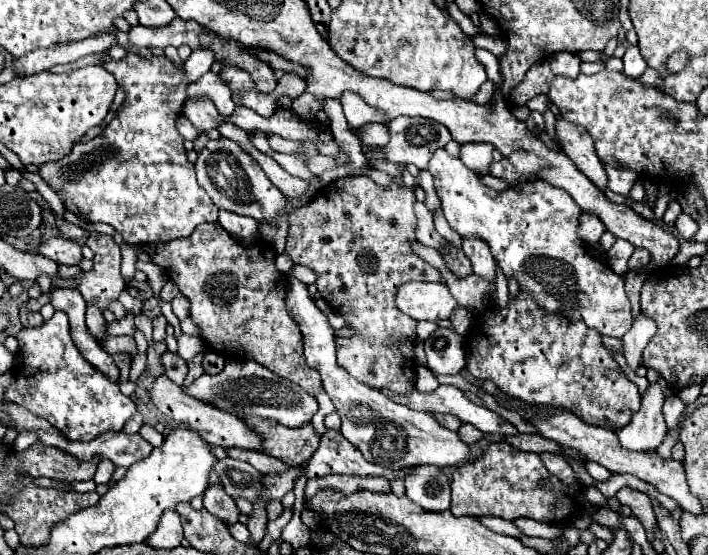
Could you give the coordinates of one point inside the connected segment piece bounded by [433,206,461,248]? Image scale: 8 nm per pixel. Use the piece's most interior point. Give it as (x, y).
(442, 227)

